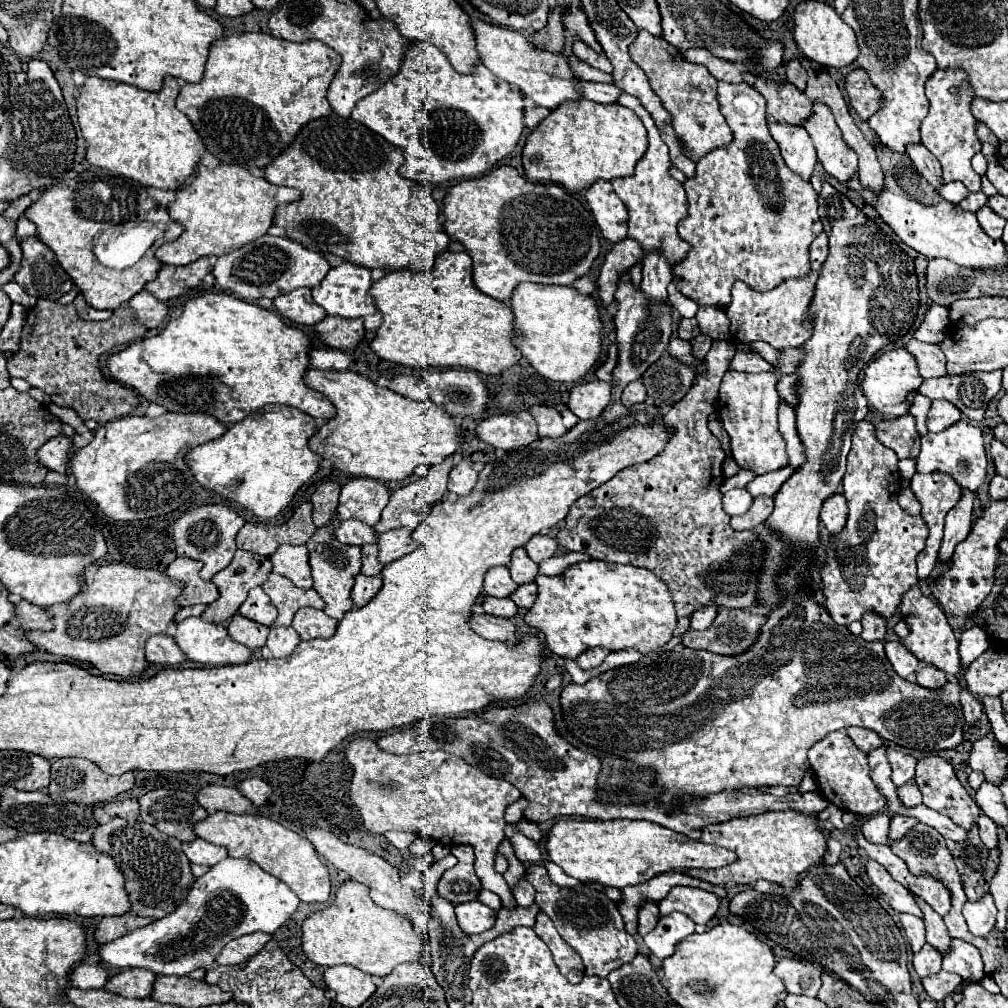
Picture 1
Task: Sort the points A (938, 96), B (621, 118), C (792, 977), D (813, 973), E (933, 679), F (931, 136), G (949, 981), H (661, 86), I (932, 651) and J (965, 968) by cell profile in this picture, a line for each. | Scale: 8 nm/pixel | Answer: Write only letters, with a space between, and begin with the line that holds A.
A F
B
C D
E
G
H
I
J

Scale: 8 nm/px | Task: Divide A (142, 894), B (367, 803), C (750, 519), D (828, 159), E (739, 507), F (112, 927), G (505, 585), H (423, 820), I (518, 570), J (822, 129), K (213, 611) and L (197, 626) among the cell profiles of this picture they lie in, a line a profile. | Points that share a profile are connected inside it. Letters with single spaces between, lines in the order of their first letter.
A
B H
C
D J
E
F
G
I
K
L

